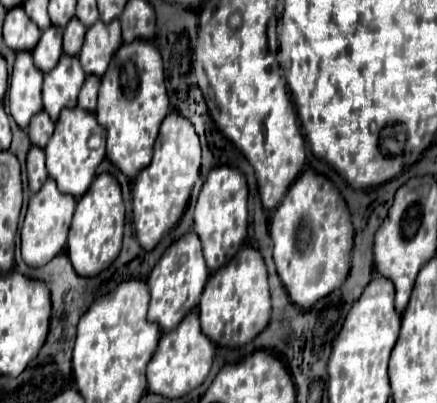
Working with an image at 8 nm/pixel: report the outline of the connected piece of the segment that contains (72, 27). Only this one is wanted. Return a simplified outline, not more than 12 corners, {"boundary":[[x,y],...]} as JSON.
{"boundary":[[80,19],[64,27],[64,53],[78,55],[86,27]]}

